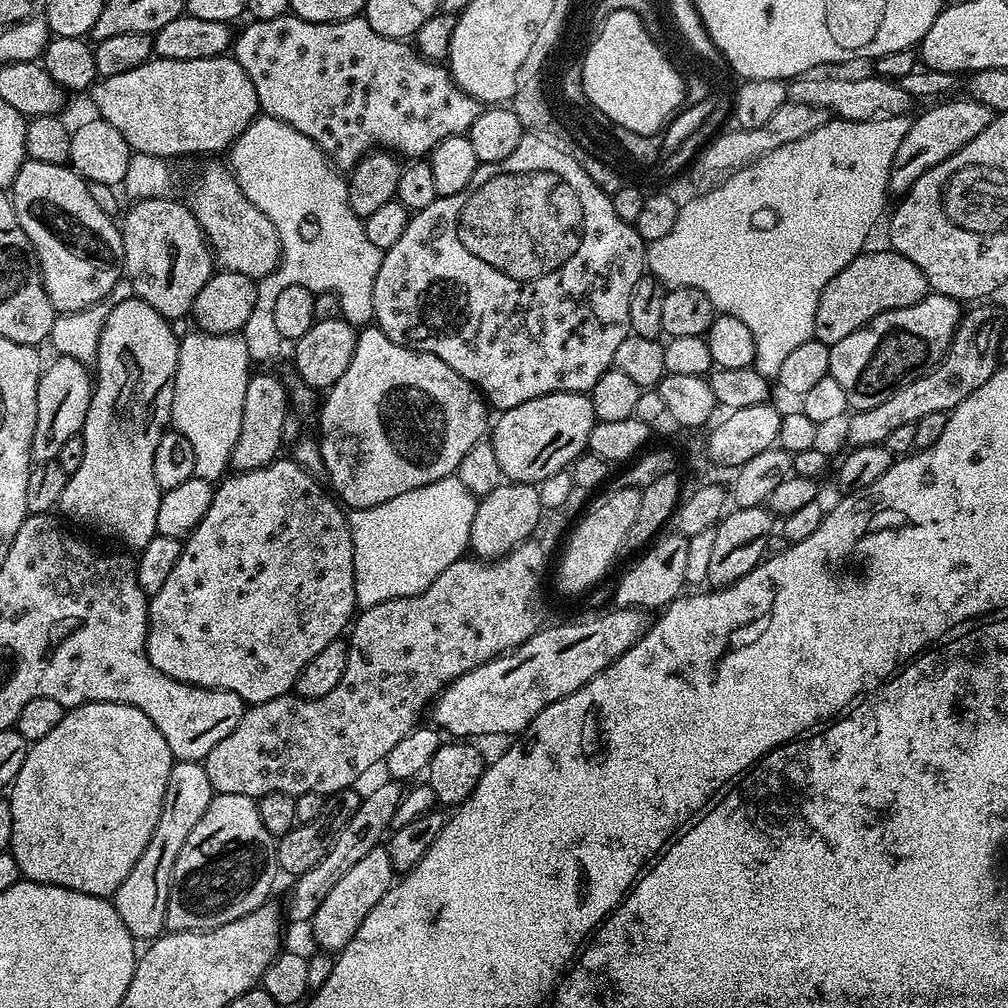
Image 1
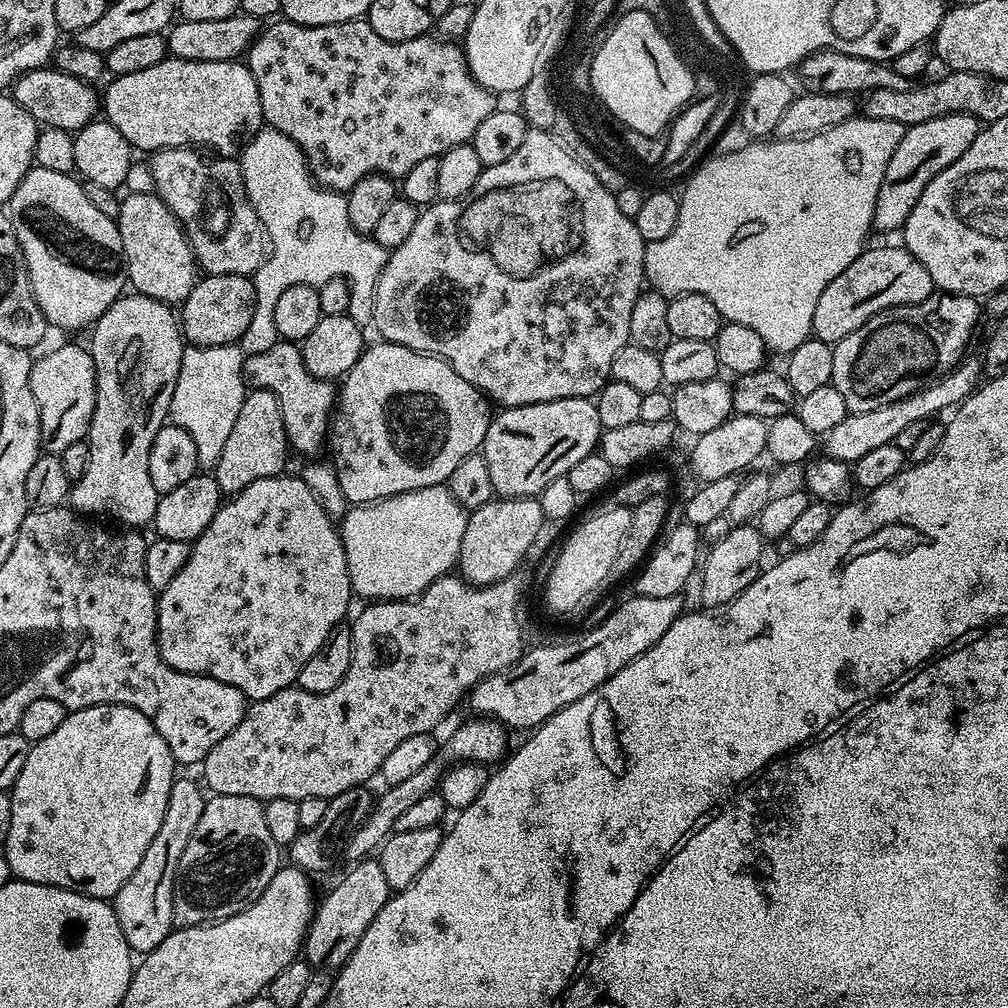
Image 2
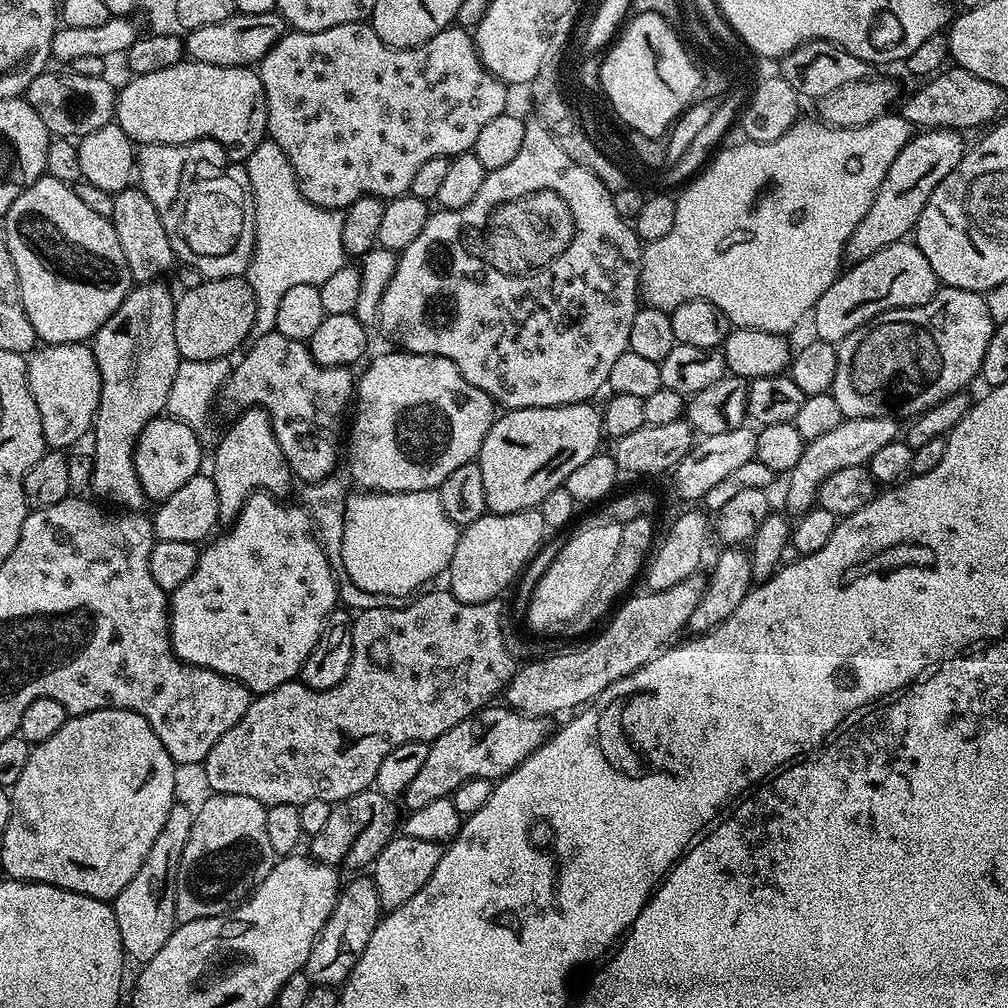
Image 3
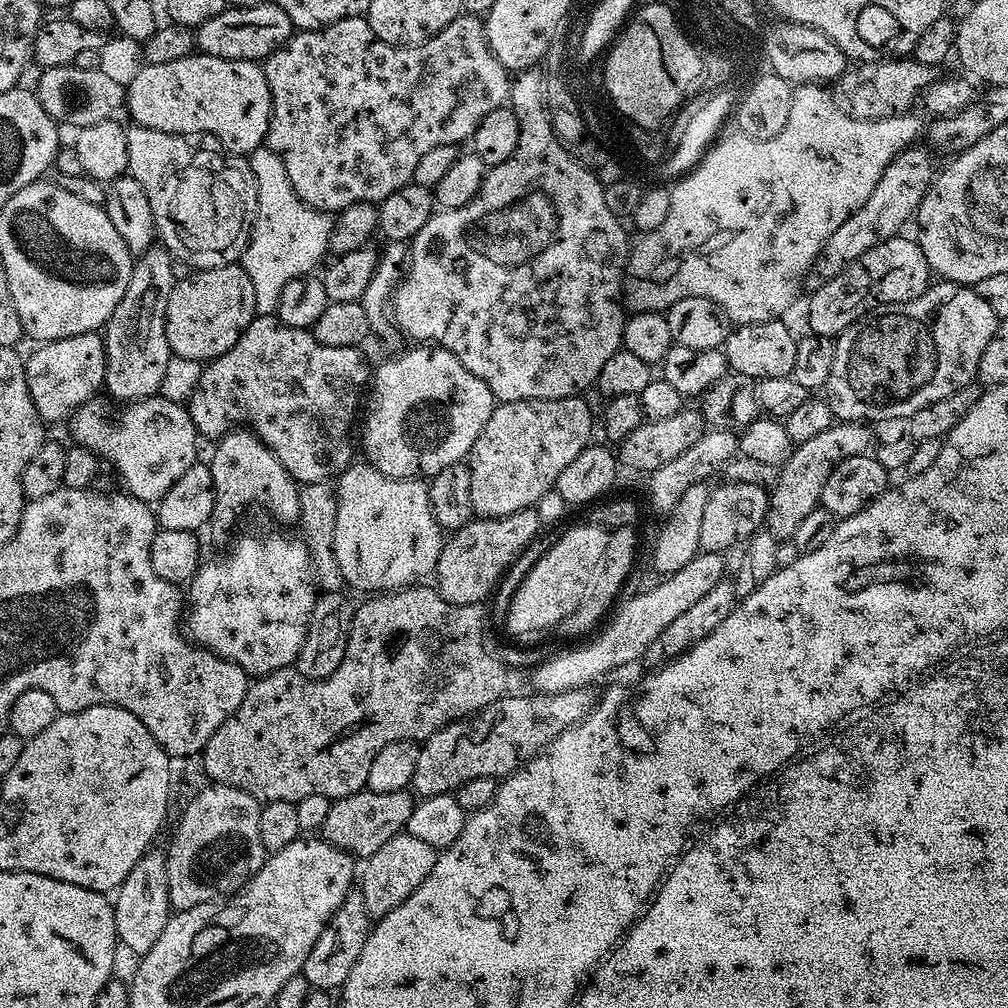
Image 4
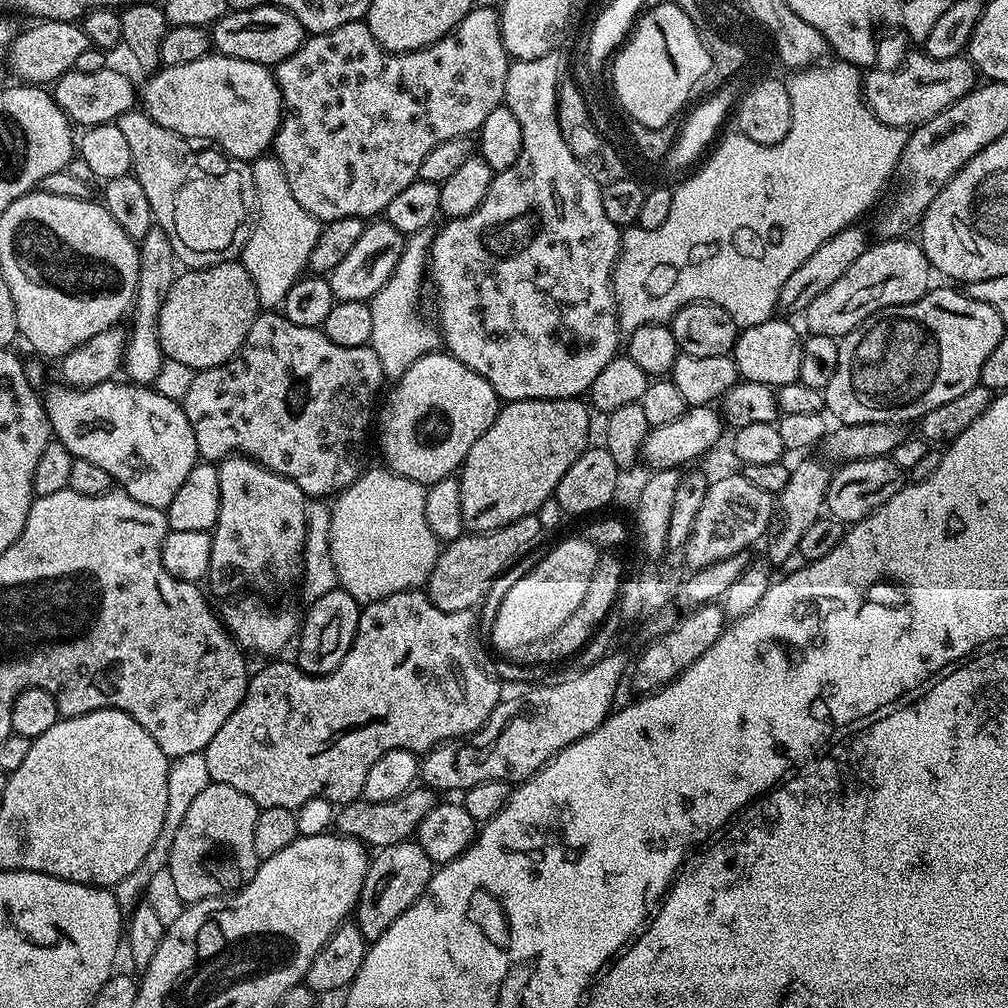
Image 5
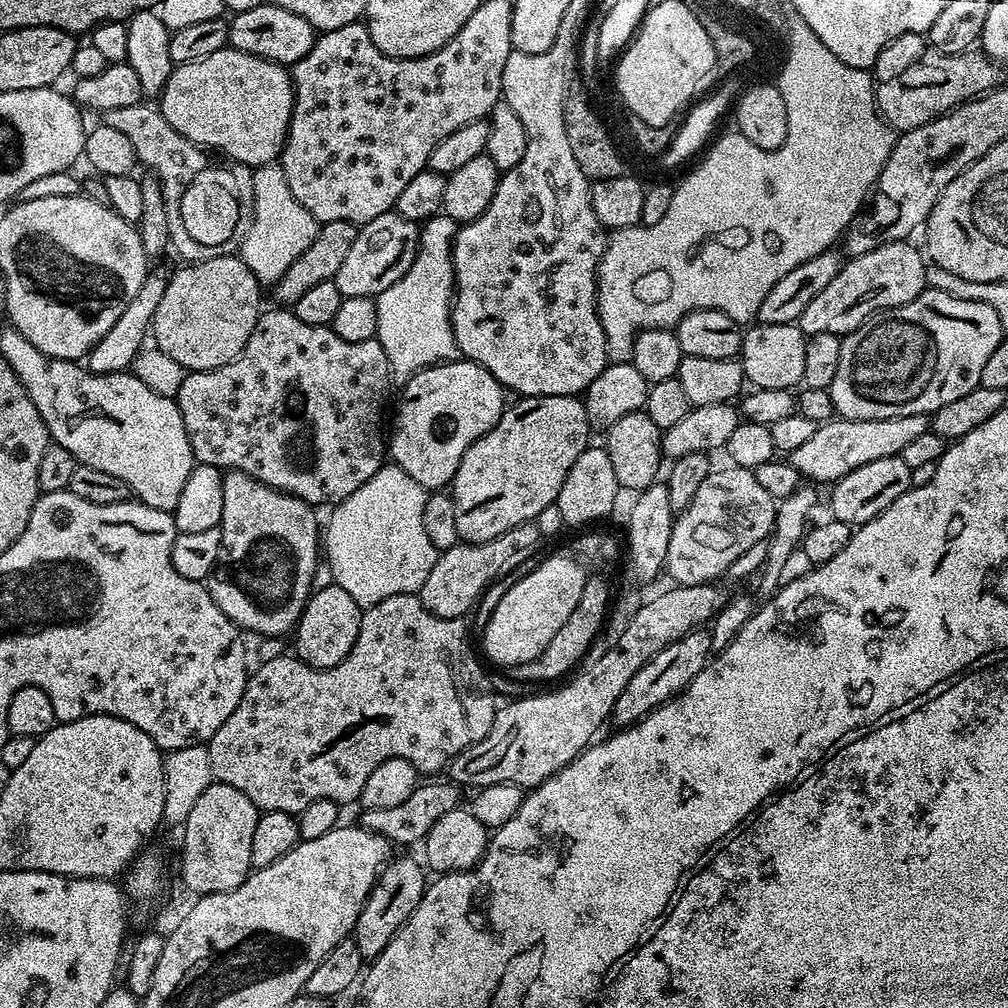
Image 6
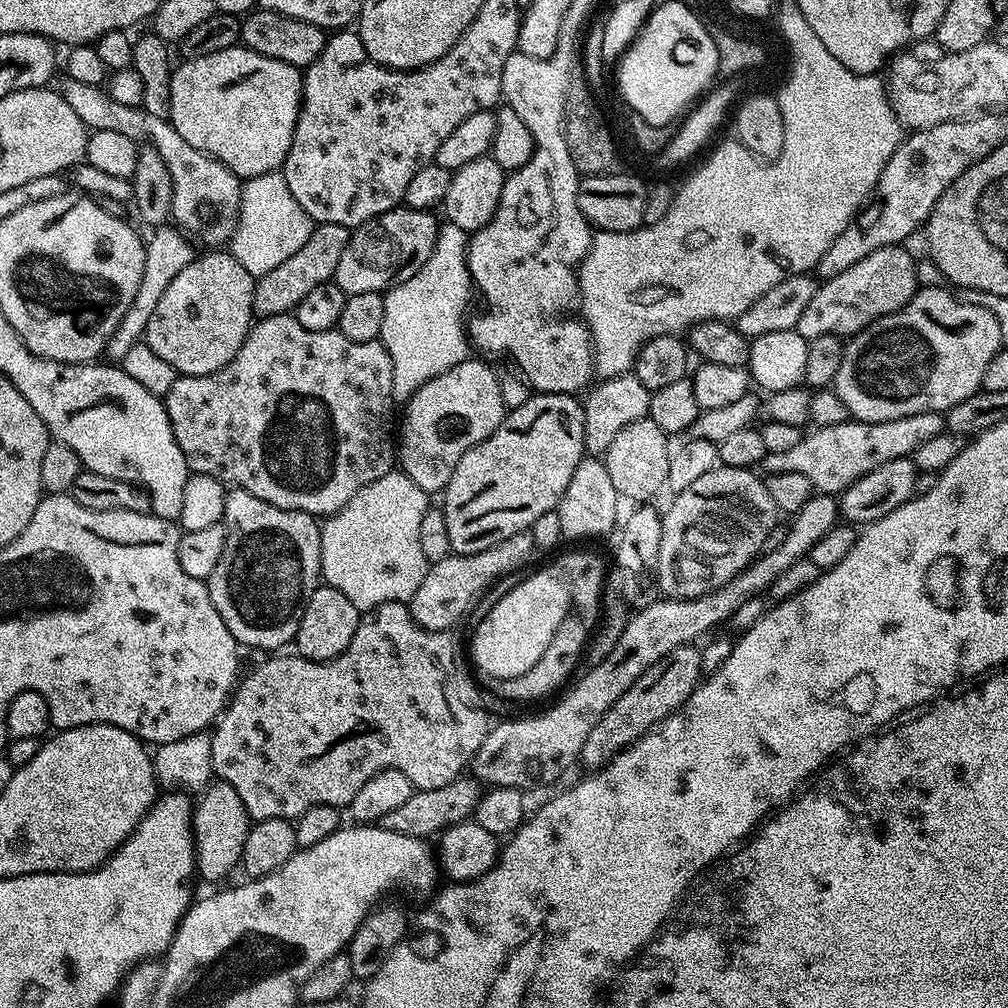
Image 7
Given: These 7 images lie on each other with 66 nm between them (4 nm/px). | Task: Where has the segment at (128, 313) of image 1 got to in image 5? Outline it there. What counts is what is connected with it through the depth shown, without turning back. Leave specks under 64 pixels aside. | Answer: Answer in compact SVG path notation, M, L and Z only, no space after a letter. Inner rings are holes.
M153 226L146 230L146 234L138 242L140 250L140 265L138 266L138 282L136 283L136 296L132 299L130 320L132 325L126 328L126 343L124 346L124 362L122 372L131 383L148 386L155 381L161 364L166 357L160 351L158 338L158 314L162 310L162 302L175 282L178 275L178 261L166 234Z

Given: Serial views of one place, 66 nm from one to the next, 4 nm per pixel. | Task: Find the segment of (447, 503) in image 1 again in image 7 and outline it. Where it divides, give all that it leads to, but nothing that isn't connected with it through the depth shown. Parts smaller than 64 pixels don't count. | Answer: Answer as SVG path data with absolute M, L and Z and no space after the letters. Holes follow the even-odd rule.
M377 482L358 490L342 510L323 521L320 529L320 571L327 587L338 590L354 602L360 613L369 612L371 608L382 606L382 602L409 601L422 586L422 578L430 567L428 559L422 554L422 546L418 546L418 525L422 522L422 514L430 506L429 493L423 492L411 482L404 484L388 484Z

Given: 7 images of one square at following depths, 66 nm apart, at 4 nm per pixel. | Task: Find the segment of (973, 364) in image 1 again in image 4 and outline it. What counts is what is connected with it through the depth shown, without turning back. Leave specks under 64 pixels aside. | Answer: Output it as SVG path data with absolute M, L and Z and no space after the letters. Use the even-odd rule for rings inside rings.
M836 422L831 428L822 430L822 434L793 447L790 458L780 465L780 473L768 497L766 528L777 541L791 541L798 526L815 508L820 507L822 486L826 486L826 478L830 478L832 471L846 458L861 455L860 444L868 444L872 440L872 432L868 428L871 427L864 422Z

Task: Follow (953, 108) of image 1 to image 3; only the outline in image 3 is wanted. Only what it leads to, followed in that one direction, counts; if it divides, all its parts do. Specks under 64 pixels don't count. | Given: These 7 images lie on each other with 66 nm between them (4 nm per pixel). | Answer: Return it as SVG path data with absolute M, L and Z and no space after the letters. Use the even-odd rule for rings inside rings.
M954 128L920 130L898 150L898 158L890 162L886 178L882 178L882 186L878 186L878 194L874 194L874 202L870 202L870 210L866 210L862 222L858 222L854 234L850 234L844 244L845 261L870 258L870 254L886 246L901 243L907 237L904 235L915 229L922 206L926 206L930 194L934 194L934 186L938 186L964 157L966 143L960 136L963 135Z

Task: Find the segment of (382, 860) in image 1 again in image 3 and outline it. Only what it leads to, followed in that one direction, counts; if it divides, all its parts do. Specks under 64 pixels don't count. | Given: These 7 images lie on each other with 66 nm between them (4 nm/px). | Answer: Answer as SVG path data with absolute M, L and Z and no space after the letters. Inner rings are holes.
M364 878L364 880L352 880L347 884L348 881L339 889L334 910L317 934L308 961L302 969L312 979L313 985L343 985L351 974L352 967L358 962L362 950L366 950L370 934L374 934L376 925L382 919L382 905L373 881Z

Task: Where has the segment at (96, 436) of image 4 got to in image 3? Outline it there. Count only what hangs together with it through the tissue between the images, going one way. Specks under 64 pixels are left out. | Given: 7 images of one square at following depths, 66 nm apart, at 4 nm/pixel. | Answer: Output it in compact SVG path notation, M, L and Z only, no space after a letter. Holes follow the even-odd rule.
M161 414L152 417L145 424L136 439L136 449L132 461L138 474L138 482L142 482L144 495L149 501L159 502L170 498L178 486L188 482L200 471L201 437L186 422L177 420L175 416Z

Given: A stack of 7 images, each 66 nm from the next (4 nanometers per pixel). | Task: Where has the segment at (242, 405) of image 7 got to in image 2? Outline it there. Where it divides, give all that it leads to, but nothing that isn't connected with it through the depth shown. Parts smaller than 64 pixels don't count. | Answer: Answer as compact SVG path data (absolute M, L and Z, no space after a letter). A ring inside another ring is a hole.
M277 339L268 350L251 353L244 362L244 379L252 388L265 388L278 398L282 422L293 453L301 452L308 456L304 458L316 458L323 448L325 451L338 392L333 381L314 378L314 374L310 374L295 343Z

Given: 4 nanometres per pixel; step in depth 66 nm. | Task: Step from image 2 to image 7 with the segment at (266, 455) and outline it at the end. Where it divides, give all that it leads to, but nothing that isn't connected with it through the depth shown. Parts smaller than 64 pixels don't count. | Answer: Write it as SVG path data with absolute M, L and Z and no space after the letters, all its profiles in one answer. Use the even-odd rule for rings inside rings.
M229 487L222 523L226 534L222 558L218 558L214 574L210 574L206 581L210 602L214 602L214 610L222 614L222 622L226 622L226 630L234 634L237 645L245 649L261 648L264 654L268 654L273 650L283 649L280 648L283 644L291 645L302 622L306 602L322 580L321 525L317 517L298 510L282 510L278 506L270 506L270 502L254 498L254 494L250 494L244 488Z

